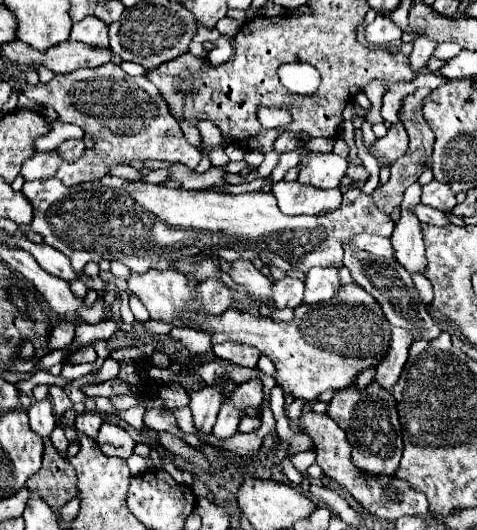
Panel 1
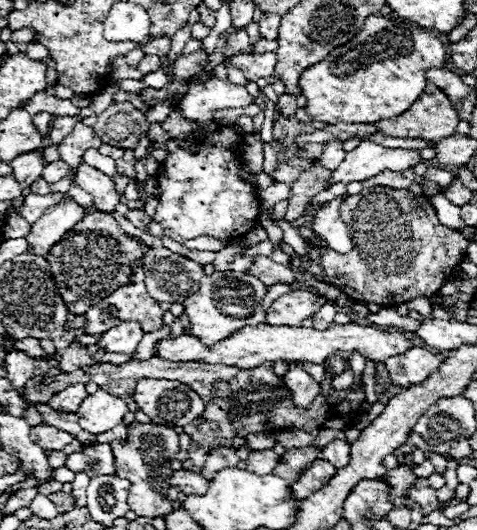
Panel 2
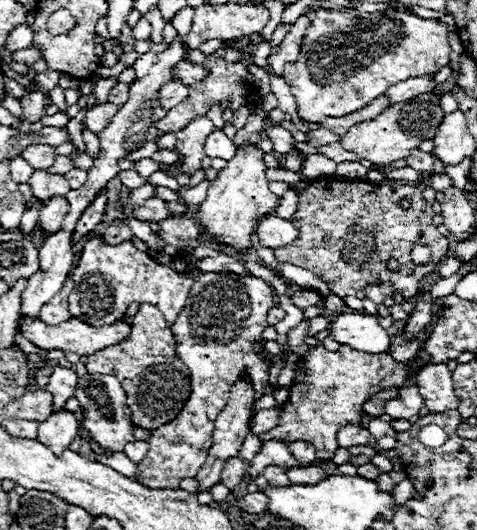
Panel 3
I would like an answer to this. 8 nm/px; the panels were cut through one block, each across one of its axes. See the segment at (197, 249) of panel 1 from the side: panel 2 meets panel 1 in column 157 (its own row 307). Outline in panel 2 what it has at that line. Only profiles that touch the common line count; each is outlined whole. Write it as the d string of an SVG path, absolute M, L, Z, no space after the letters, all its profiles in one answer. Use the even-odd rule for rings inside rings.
M234 270L214 272L212 276L204 276L204 280L200 280L198 292L194 292L192 296L188 296L188 300L184 300L184 314L190 322L192 334L200 342L212 346L232 336L232 332L238 332L244 326L254 326L264 322L266 316L266 310L262 306L264 294L266 294L266 284L250 274Z

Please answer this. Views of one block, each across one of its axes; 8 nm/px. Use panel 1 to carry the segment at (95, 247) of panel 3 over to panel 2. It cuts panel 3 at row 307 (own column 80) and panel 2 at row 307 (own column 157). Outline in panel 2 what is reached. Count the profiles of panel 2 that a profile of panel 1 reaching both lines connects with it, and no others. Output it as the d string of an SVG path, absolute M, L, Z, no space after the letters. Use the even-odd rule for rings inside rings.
M136 266L136 270L134 270L132 276L130 276L130 282L128 282L124 288L112 292L112 296L102 298L98 304L94 304L92 308L88 308L86 314L84 314L84 318L86 318L86 324L84 324L86 334L98 336L98 334L106 332L108 328L114 328L116 324L120 324L120 322L124 322L124 320L140 320L140 326L144 328L144 332L156 332L156 330L160 330L160 328L164 326L164 324L162 324L164 310L162 310L162 308L158 306L158 302L146 292L146 286L144 286L144 282L142 282L142 278L144 278L142 268Z

